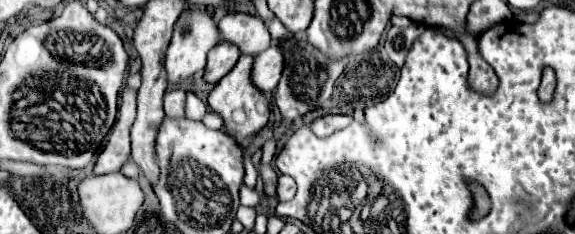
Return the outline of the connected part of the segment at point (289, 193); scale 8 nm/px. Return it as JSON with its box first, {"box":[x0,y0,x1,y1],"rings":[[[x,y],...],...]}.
{"box":[276,175,296,201],"rings":[[[280,175],[278,177],[278,185],[276,185],[276,197],[278,201],[290,201],[296,193],[296,183],[292,177],[286,177],[286,175]]]}

